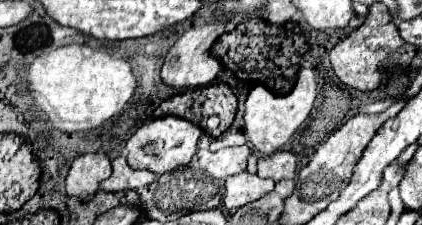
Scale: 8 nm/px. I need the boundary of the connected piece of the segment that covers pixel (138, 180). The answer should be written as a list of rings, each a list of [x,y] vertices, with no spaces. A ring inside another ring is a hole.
[[[126,158],[112,160],[112,176],[100,182],[104,192],[120,192],[120,190],[138,190],[148,186],[156,176],[148,170],[132,170],[126,164]]]

